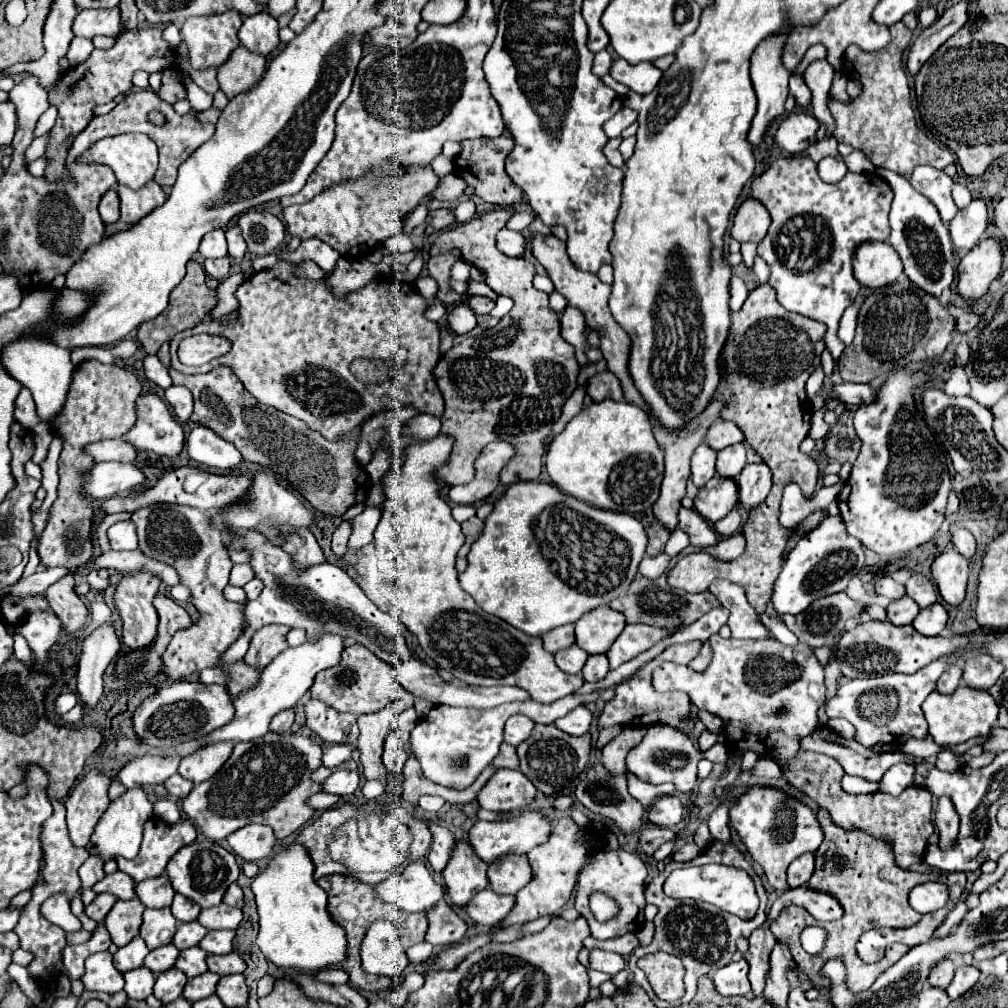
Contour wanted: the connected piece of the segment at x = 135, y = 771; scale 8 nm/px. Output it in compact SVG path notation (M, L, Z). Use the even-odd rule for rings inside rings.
M134 757L132 763L124 765L118 773L118 779L124 787L134 785L150 785L150 783L164 783L172 773L178 771L180 759L164 759L164 757Z

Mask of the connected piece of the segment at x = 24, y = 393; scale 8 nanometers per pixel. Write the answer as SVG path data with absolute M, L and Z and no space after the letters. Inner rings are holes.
M22 389L16 397L16 411L14 411L14 417L16 421L26 427L26 429L34 429L38 423L40 423L40 417L38 417L38 411L34 407L34 399L30 395L28 389Z

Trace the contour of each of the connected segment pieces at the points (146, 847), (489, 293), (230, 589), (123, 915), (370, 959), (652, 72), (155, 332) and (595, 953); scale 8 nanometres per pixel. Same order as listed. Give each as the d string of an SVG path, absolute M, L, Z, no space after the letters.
M150 819L148 823L144 823L144 839L142 839L142 845L140 845L140 851L138 851L138 857L128 861L128 859L116 859L118 863L118 869L128 873L136 883L144 881L144 879L150 879L150 877L158 877L164 873L166 869L166 863L170 861L170 857L184 845L190 845L192 841L196 839L196 827L190 819L180 819L172 825L164 823L162 819Z
M468 281L468 293L470 295L484 295L484 297L490 297L490 299L498 299L498 295L486 285L486 283L480 283L480 281Z
M232 585L226 586L226 589L224 589L224 597L226 597L228 601L234 601L234 603L244 603L244 601L246 601L244 589L233 587Z
M136 899L130 901L116 901L112 911L106 915L104 925L112 937L112 941L118 947L124 947L126 943L130 943L136 935L138 935L138 927L142 923L142 913L144 913L144 905Z
M376 921L368 927L362 939L360 959L366 973L386 975L390 979L402 977L410 963L406 951L400 947L396 925L390 921Z
M616 59L612 69L610 69L610 75L624 83L626 87L630 87L632 91L640 93L640 95L646 95L650 93L658 81L662 79L662 71L658 67L654 67L652 63L638 63L638 65L630 65L628 61L624 59Z
M190 259L190 261L188 261L188 267L186 267L184 279L182 279L182 281L172 289L172 293L170 293L170 303L168 303L166 311L164 311L162 315L158 315L156 319L150 319L150 321L142 323L142 325L138 327L136 341L138 341L138 345L144 349L144 353L154 355L154 353L160 349L160 345L166 343L166 341L170 341L176 333L180 333L180 331L184 331L184 329L190 329L190 327L196 327L196 325L204 323L206 319L214 319L214 321L218 321L218 323L222 323L222 325L228 325L228 323L236 323L236 321L238 321L238 309L232 311L232 313L228 313L228 315L222 315L222 317L218 317L218 319L212 317L212 311L214 311L216 305L218 305L216 289L210 289L210 287L206 285L206 271L204 271L204 267L202 267L198 261Z
M592 949L590 951L590 967L598 971L606 971L608 975L616 975L626 967L626 961L620 953L608 953L602 949Z

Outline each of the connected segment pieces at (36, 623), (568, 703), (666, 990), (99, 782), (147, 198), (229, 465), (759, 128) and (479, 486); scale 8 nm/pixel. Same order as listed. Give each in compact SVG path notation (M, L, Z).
M32 611L32 615L28 615L28 619L24 619L16 631L26 637L30 649L36 655L36 661L48 663L48 651L60 633L60 619L56 619L52 611Z
M568 695L558 699L550 705L540 705L536 701L524 701L524 703L506 703L494 709L462 709L462 707L448 707L448 705L436 705L432 711L418 721L418 725L410 733L410 743L416 759L422 765L422 773L426 779L462 791L470 787L476 777L482 773L484 767L492 763L492 759L498 753L498 747L502 743L502 731L504 723L516 715L524 713L536 723L554 723L556 719L568 715L578 705L592 703L594 695Z
M650 953L638 959L638 967L646 973L658 999L676 1001L684 995L684 967L678 957L668 953Z
M92 769L64 801L70 839L76 847L84 847L88 843L96 823L106 811L110 803L108 785L110 779L100 775L98 769Z
M150 181L148 185L140 189L116 185L116 193L120 195L120 213L122 213L120 219L132 225L138 223L142 217L146 217L150 211L154 211L166 201L164 191L154 181Z
M196 425L190 431L186 439L186 447L192 461L204 463L208 467L234 469L242 461L242 455L232 443L228 443L226 439L222 439L204 425Z
M784 31L784 35L772 35L772 39L766 39L762 41L756 51L752 53L752 59L750 59L750 79L752 79L752 85L754 85L754 91L758 95L758 111L756 111L756 117L752 121L752 129L748 133L748 141L756 147L762 143L762 137L764 137L764 131L766 127L770 125L772 119L780 117L784 113L784 101L788 97L788 79L790 79L790 71L782 65L782 49L784 49L784 43L788 39L790 33Z
M504 441L486 445L474 463L474 469L476 469L474 479L466 485L450 487L450 493L448 493L450 501L476 503L476 501L482 501L484 497L488 497L498 487L498 483L500 483L498 473L510 461L512 455L514 455L512 445L508 445Z

